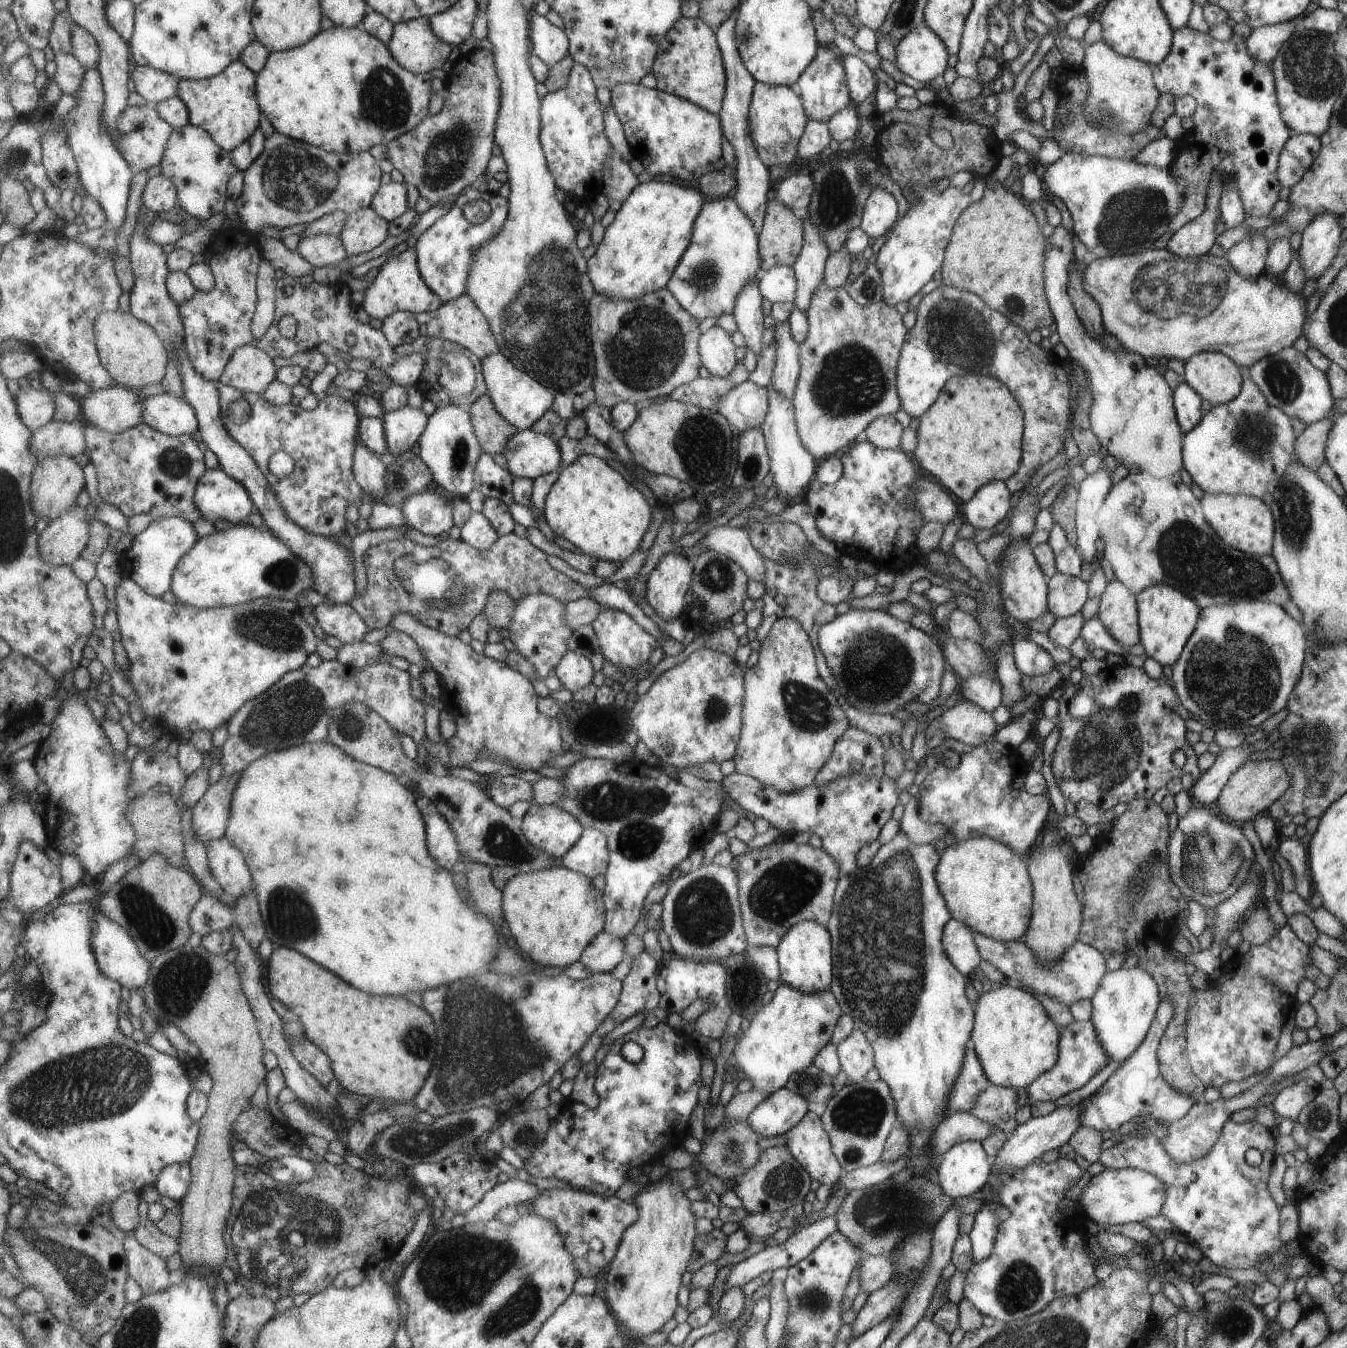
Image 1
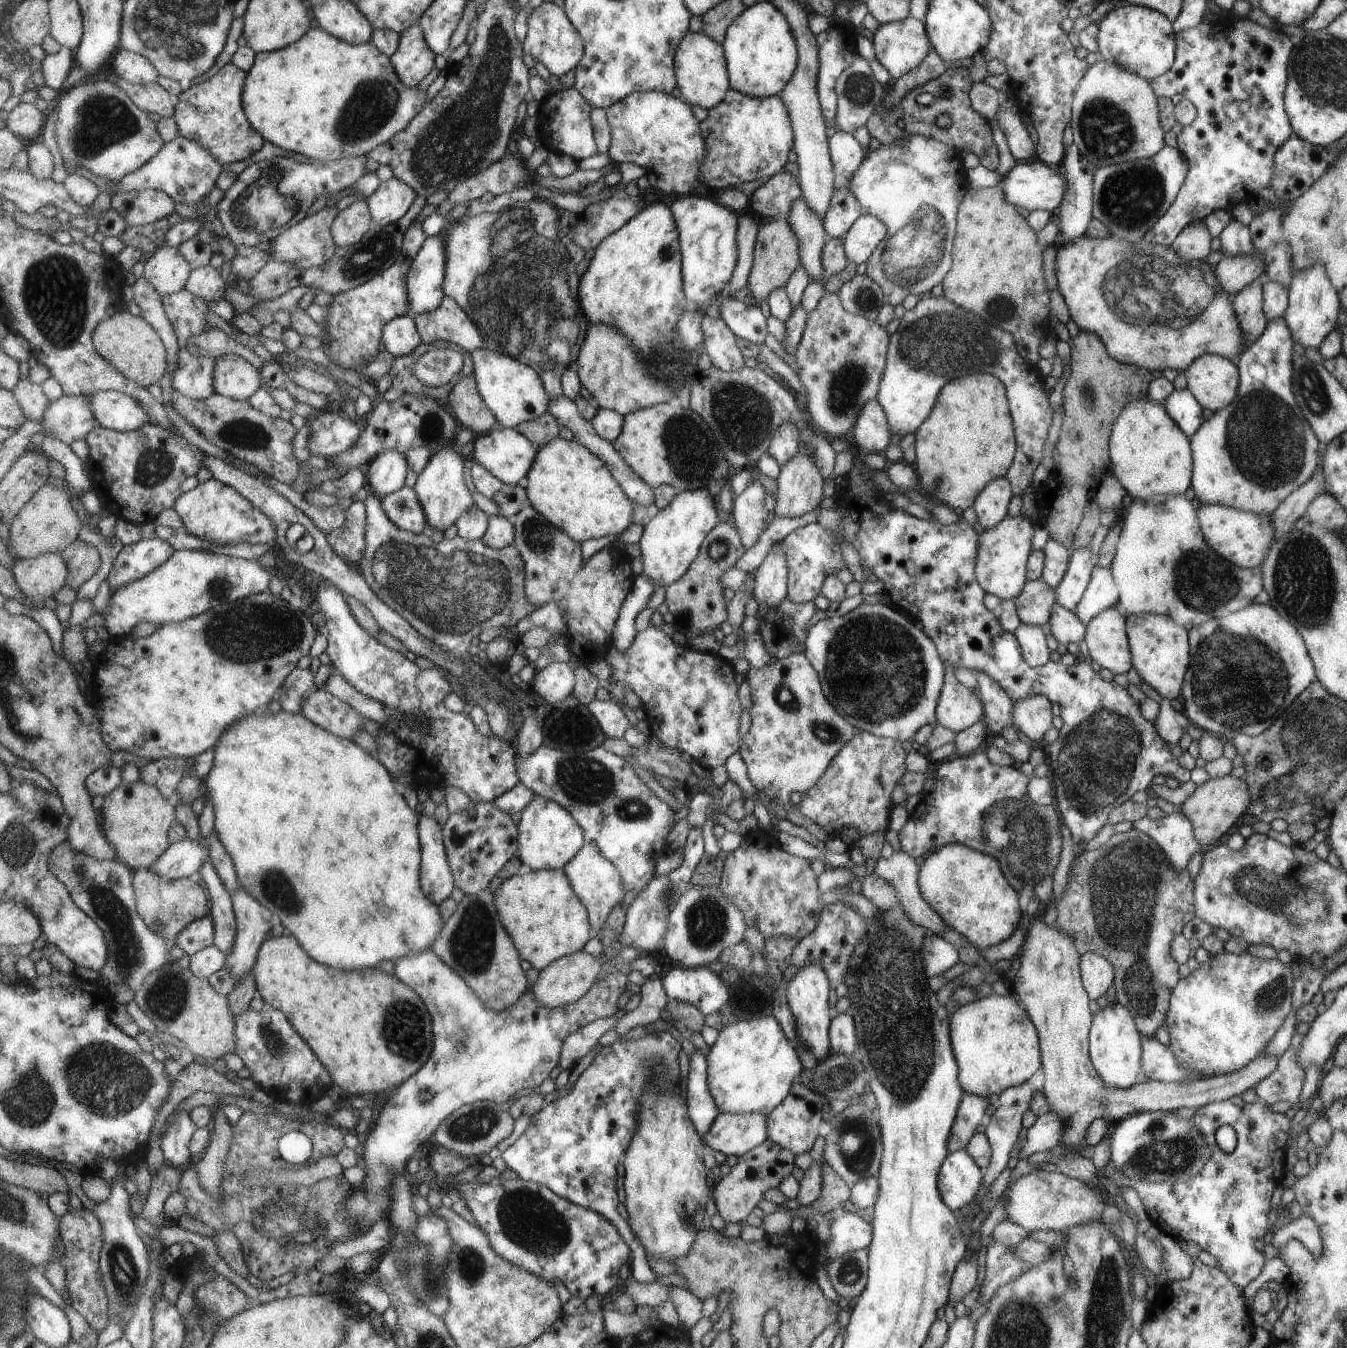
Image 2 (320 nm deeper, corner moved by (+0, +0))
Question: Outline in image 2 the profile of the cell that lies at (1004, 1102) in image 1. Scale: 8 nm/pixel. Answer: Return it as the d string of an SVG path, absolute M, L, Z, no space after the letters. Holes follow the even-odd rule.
M963 1092L949 1138L947 1138L947 1153L953 1150L965 1149L975 1128L985 1123L985 1110L993 1099Z

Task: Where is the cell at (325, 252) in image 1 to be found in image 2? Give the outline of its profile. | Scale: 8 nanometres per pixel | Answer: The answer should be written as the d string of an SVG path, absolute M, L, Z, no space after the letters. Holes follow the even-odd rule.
M337 205L324 207L322 210L307 216L296 226L291 226L283 234L279 234L272 242L272 259L281 262L291 262L297 264L299 268L309 269L310 267L321 267L321 265L335 257L337 244L332 234L332 226L337 216L340 214Z

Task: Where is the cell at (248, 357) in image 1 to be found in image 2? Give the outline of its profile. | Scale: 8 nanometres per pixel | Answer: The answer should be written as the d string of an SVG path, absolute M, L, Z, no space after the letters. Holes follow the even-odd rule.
M228 353L218 357L215 370L215 389L217 393L248 400L264 385L261 369L242 356Z

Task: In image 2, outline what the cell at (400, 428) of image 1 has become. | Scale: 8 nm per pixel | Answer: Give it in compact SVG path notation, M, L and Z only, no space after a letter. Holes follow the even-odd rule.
M399 450L381 452L365 470L368 487L381 497L401 490L410 471L407 454Z

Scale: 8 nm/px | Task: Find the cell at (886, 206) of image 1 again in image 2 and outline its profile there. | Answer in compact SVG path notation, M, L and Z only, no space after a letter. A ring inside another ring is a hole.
M871 214L859 215L851 228L842 237L843 249L848 262L856 266L866 263L867 258L889 235L890 227L883 220Z

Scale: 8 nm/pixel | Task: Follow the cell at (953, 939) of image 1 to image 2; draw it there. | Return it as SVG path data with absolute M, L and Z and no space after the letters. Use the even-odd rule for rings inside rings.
M933 933L925 934L923 938L923 966L927 979L943 974L954 966L959 958L955 944L951 944Z

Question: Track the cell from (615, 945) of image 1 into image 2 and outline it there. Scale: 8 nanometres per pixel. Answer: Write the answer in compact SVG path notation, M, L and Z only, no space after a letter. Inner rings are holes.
M578 951L568 956L563 956L555 960L550 966L540 972L537 981L530 988L535 994L535 998L545 1004L548 1008L558 1008L565 1004L572 1004L580 1000L595 986L599 980L599 972L605 968L607 964L603 964L597 956Z

